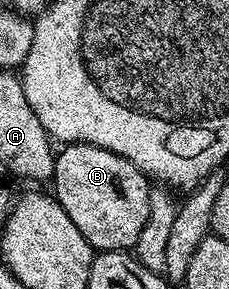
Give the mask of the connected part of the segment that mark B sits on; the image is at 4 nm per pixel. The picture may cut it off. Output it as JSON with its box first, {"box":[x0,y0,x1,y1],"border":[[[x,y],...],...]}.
{"box":[52,142,151,251],"border":[[[72,142],[63,145],[54,159],[54,177],[52,179],[52,197],[68,212],[72,224],[80,228],[84,240],[93,246],[95,251],[124,250],[137,247],[140,232],[144,232],[148,212],[150,211],[151,179],[143,174],[136,164],[132,164],[124,156],[111,150],[94,146],[91,142]]]}

